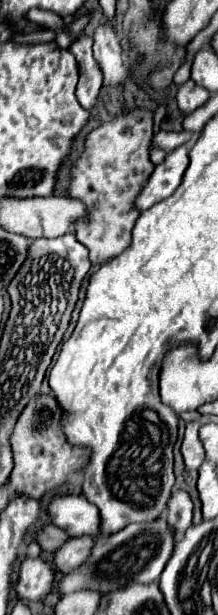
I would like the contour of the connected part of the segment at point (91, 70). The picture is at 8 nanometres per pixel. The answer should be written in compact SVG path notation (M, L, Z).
M81 36L81 38L77 38L77 50L73 50L73 54L77 56L79 69L79 81L75 95L79 104L87 110L93 108L97 94L99 94L99 88L103 84L103 74L99 72L99 64L95 64L91 46L93 46L93 38Z

